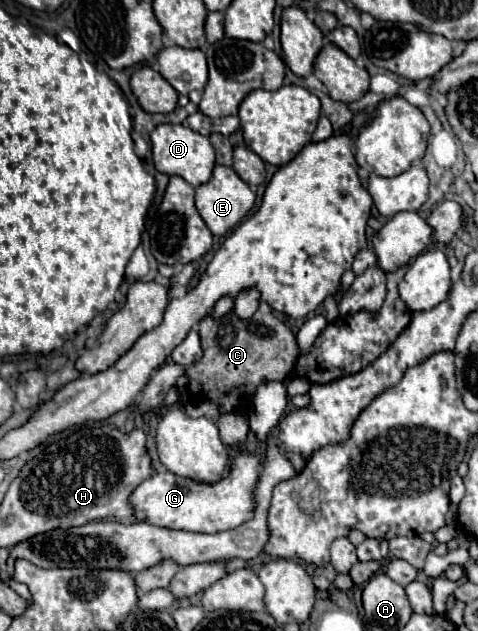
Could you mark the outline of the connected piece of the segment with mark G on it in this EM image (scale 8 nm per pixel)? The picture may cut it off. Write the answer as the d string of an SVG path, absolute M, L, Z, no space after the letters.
M241 452L233 464L227 478L217 484L197 484L195 480L175 476L171 472L153 474L149 480L141 482L129 496L129 504L139 522L147 522L153 526L173 528L173 530L189 530L189 532L223 532L235 528L253 516L253 488L257 484L261 470L259 456L253 452Z

